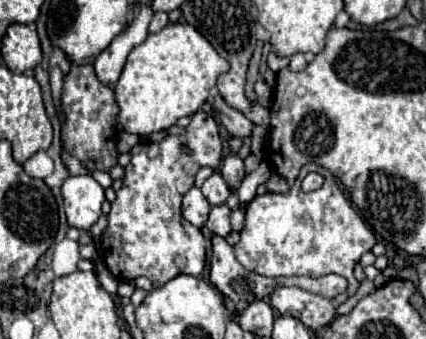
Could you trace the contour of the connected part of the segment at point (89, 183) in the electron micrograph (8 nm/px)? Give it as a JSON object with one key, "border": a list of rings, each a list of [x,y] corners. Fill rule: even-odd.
{"border":[[[91,175],[69,177],[63,183],[63,203],[69,227],[87,231],[101,217],[101,205],[105,201],[103,187]]]}

